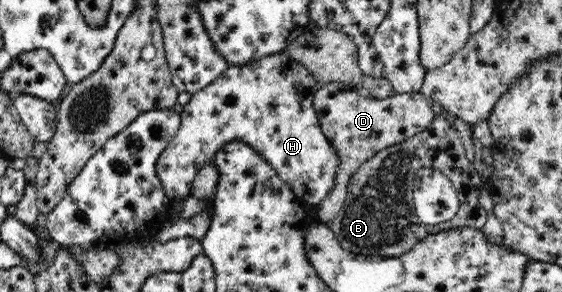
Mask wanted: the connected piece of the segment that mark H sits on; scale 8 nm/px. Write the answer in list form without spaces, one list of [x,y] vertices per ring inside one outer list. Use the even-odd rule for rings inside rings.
[[[285,50],[251,62],[230,65],[210,86],[192,95],[191,101],[180,114],[179,131],[169,147],[160,155],[157,173],[167,196],[173,200],[188,197],[197,172],[211,165],[225,144],[240,141],[261,154],[261,157],[277,170],[279,177],[293,187],[293,191],[304,204],[317,206],[323,202],[337,184],[341,158],[337,148],[323,133],[321,122],[314,110],[314,97],[321,86],[317,75],[313,75],[305,65],[290,58]]]

